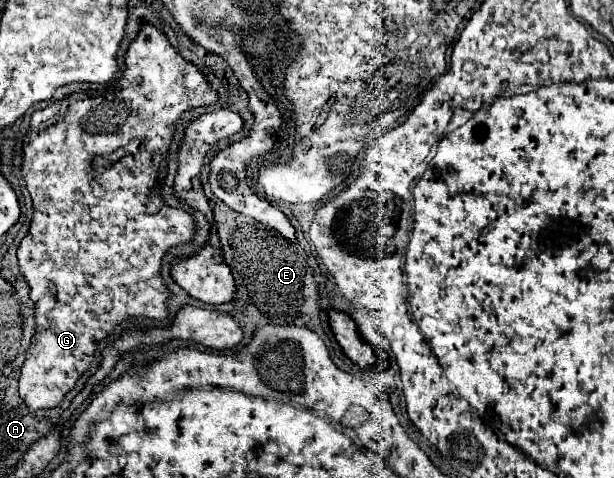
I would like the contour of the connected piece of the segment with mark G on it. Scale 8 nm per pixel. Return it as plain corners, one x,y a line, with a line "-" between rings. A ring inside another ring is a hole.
144,24
140,34
136,36
136,40
130,44
128,54
126,54
126,70
122,74
122,78
118,78
110,88
104,88
102,94
98,98
92,100
84,100
84,104
80,104
82,108
82,118
78,114
74,116
58,116
58,120
52,124
52,128
44,128
44,126
34,126
26,140
24,140
24,152
22,152
22,176
26,182
26,188
32,196
32,206
34,206
34,214
32,214
32,222
30,222
30,230
28,234
22,238
20,248
18,248
18,264
20,264
20,272
24,274
24,280
30,286
30,300
34,302
36,310
34,310
34,320
36,320
36,334
30,342
30,348
26,352
26,360
18,378
20,384
20,396
28,408
30,414
36,414
40,410
52,410
58,408
60,402
64,400
64,396
72,390
72,386
78,382
78,378
92,366
94,360
94,352
98,350
100,340
108,338
114,328
122,322
128,322
132,318
150,318
150,320
166,320
168,318
168,308
166,302
170,298
170,290
166,288
162,276
160,276
160,268
162,268
162,256
182,244
182,242
192,242
196,236
196,222
194,216
188,214
186,210
180,208
172,208
168,206
162,196
156,192
156,172
158,166
154,162
154,154
162,154
162,164
166,166
168,154
170,154
170,144
174,138
174,130
176,130
176,122
180,120
180,116
188,110
196,107
210,106
218,102
218,92
210,86
210,82
204,78
204,74
188,60
184,60
170,44
168,36
164,30
160,30
154,24
-
132,140
140,140
138,142
138,150
136,152
128,152
126,146

